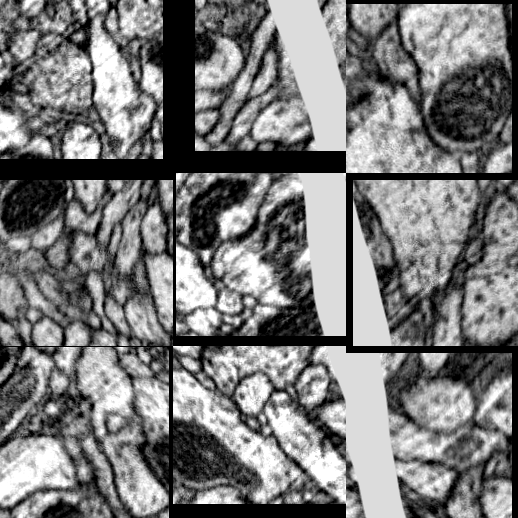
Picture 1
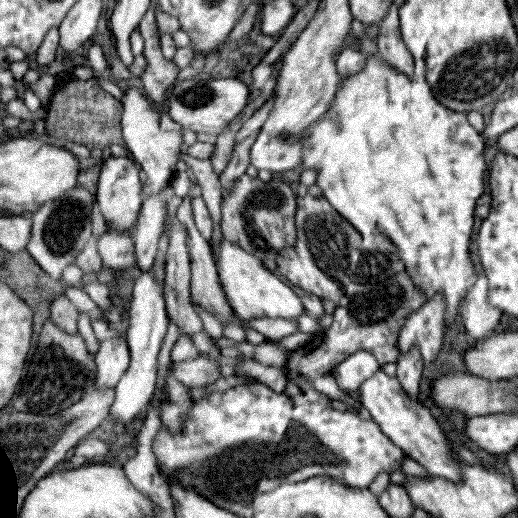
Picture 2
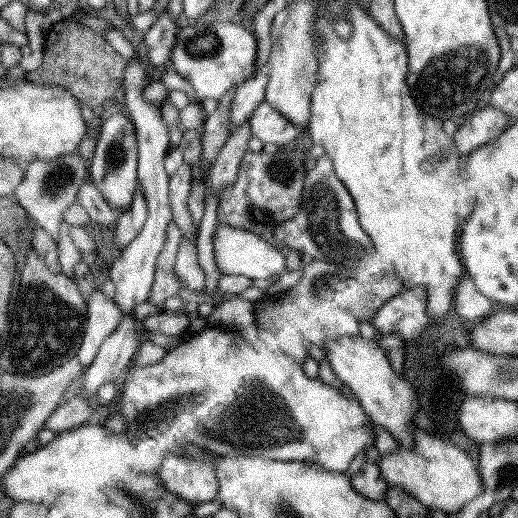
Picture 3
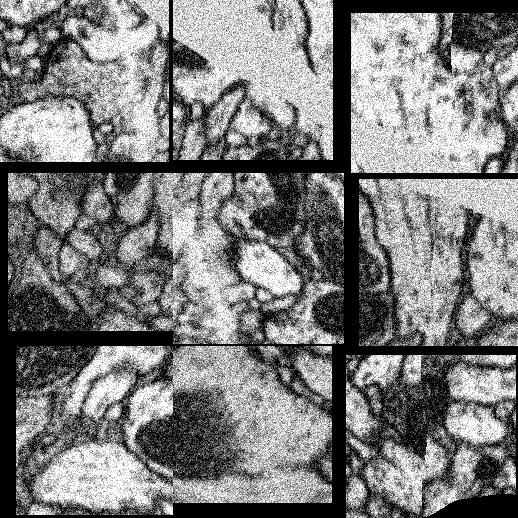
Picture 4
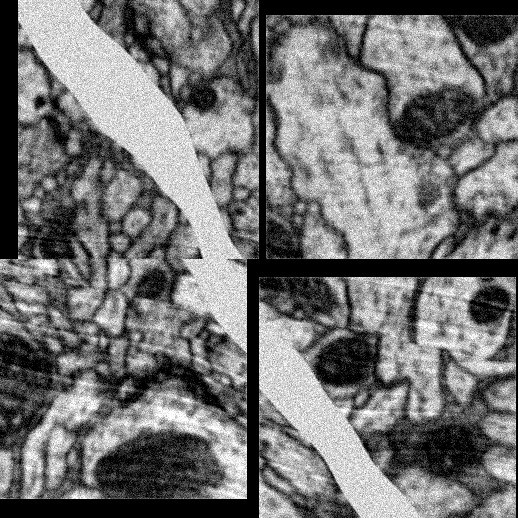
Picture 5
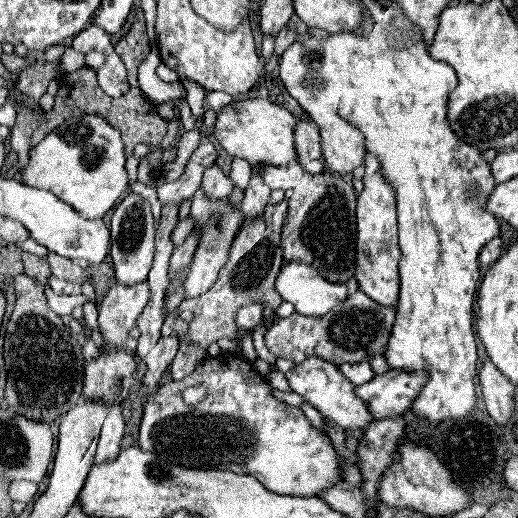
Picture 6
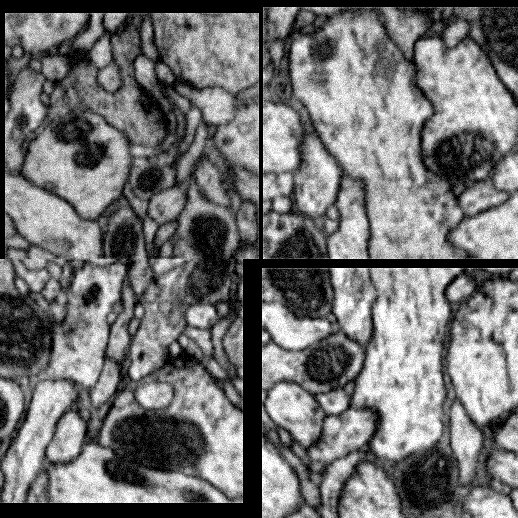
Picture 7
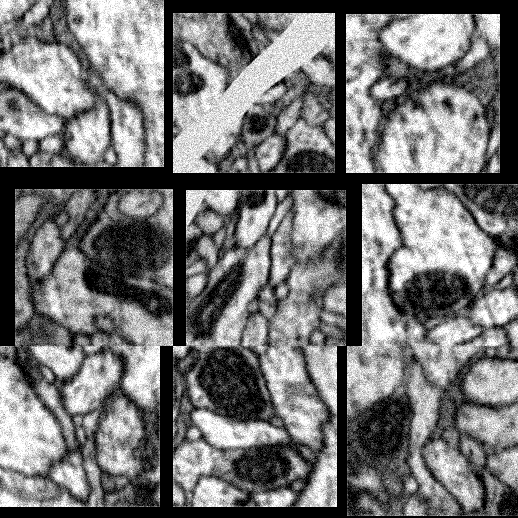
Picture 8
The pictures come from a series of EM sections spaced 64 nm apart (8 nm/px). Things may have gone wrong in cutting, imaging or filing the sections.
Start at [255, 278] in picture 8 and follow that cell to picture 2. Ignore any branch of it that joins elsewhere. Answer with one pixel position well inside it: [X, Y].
[152, 214]

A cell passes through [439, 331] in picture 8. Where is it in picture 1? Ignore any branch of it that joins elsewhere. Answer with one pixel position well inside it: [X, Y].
[504, 159]

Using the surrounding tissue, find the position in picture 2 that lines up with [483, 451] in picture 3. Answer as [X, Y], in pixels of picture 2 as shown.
[508, 465]

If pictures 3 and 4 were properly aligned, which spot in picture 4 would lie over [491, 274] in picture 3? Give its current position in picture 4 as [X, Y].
[495, 278]

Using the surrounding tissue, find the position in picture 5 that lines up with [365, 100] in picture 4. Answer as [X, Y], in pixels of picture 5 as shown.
[324, 174]

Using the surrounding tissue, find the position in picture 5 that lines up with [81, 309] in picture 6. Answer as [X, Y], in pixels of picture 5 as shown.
[46, 322]

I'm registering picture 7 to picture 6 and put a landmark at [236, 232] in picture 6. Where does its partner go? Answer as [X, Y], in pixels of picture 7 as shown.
[229, 242]

